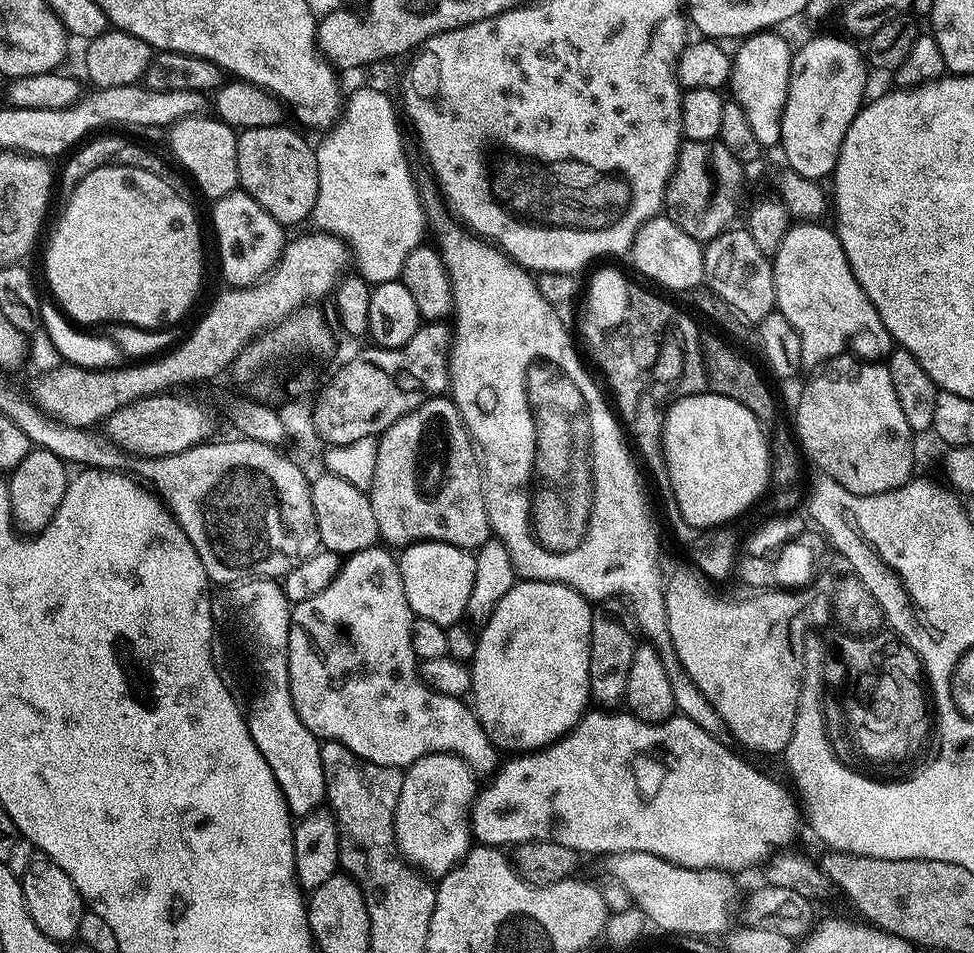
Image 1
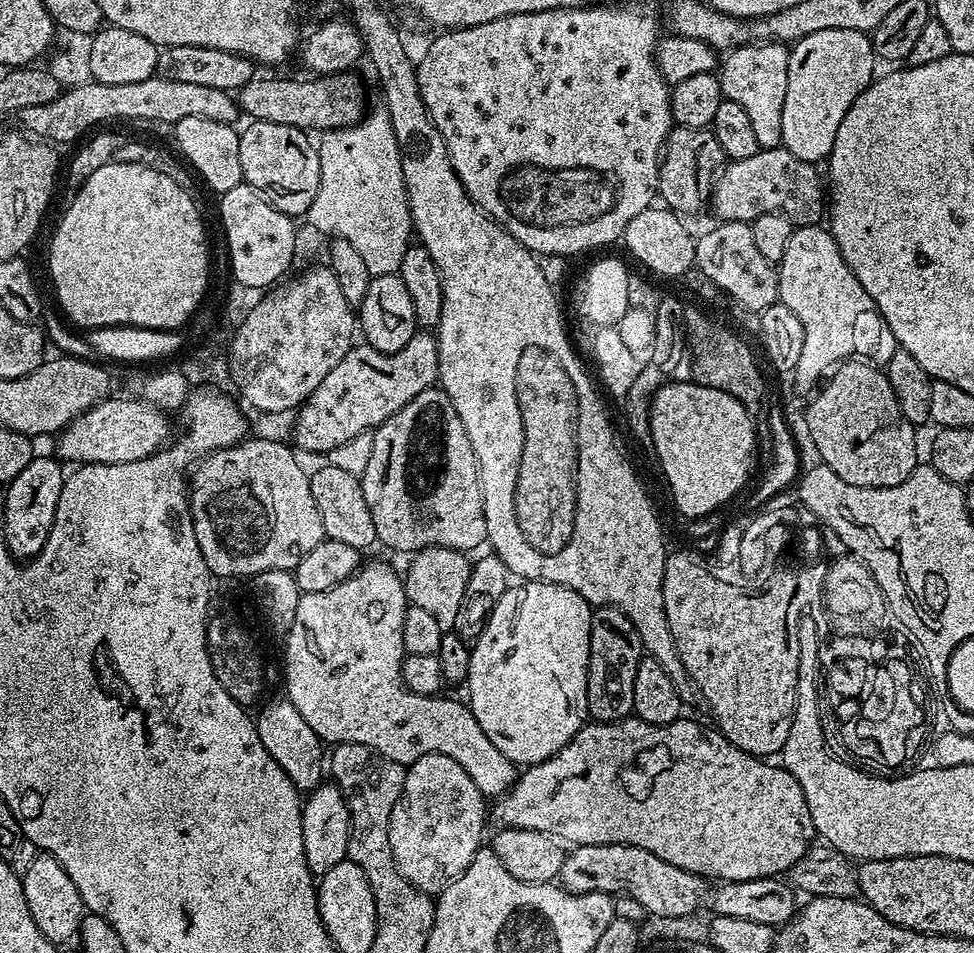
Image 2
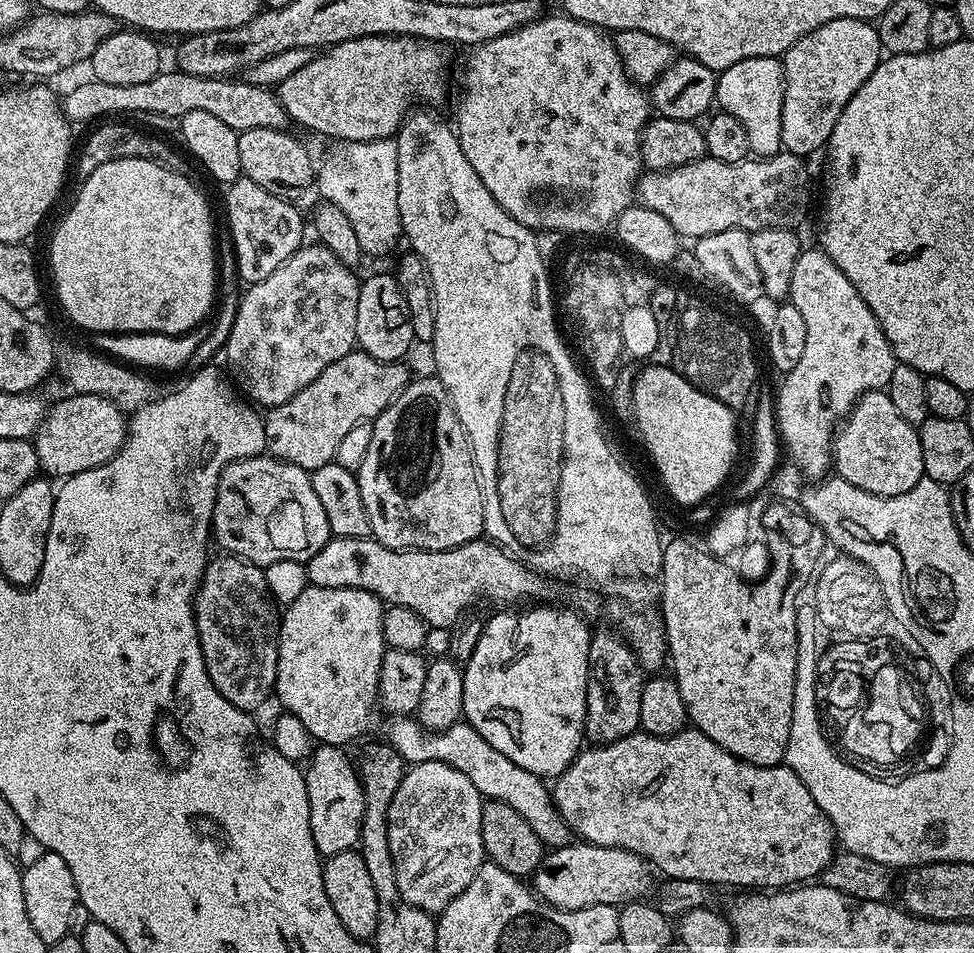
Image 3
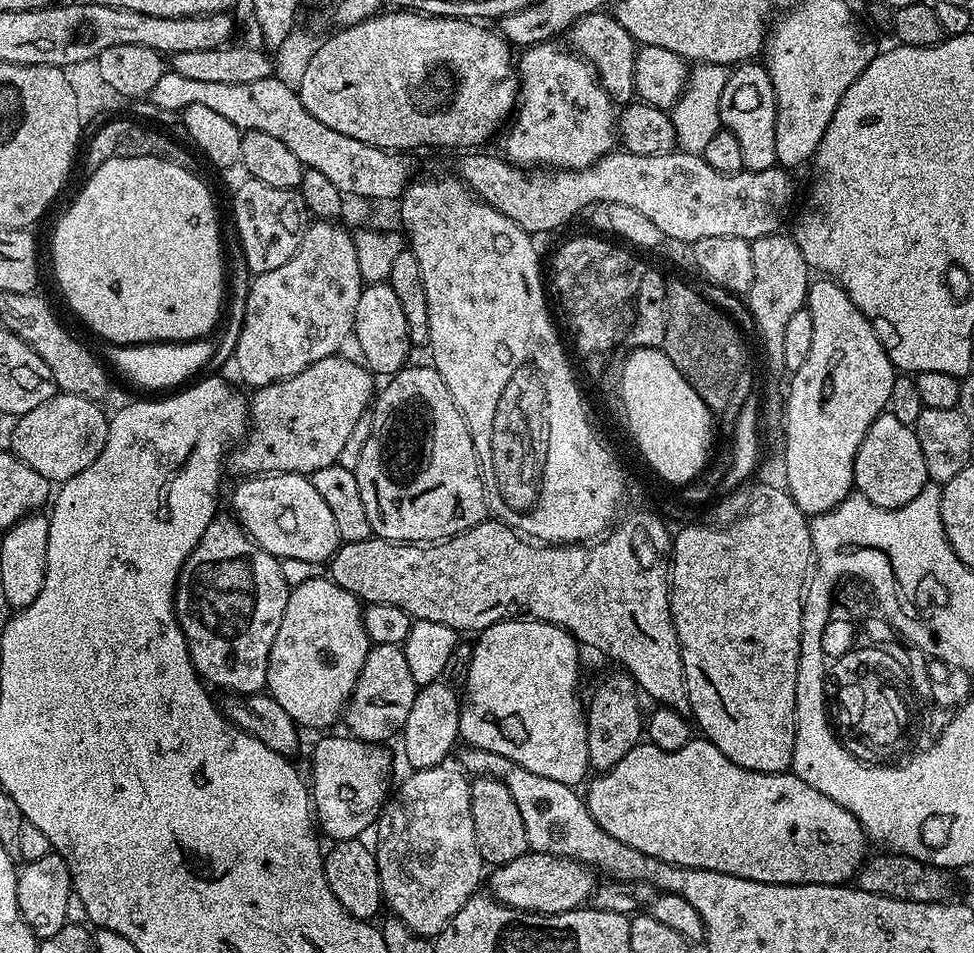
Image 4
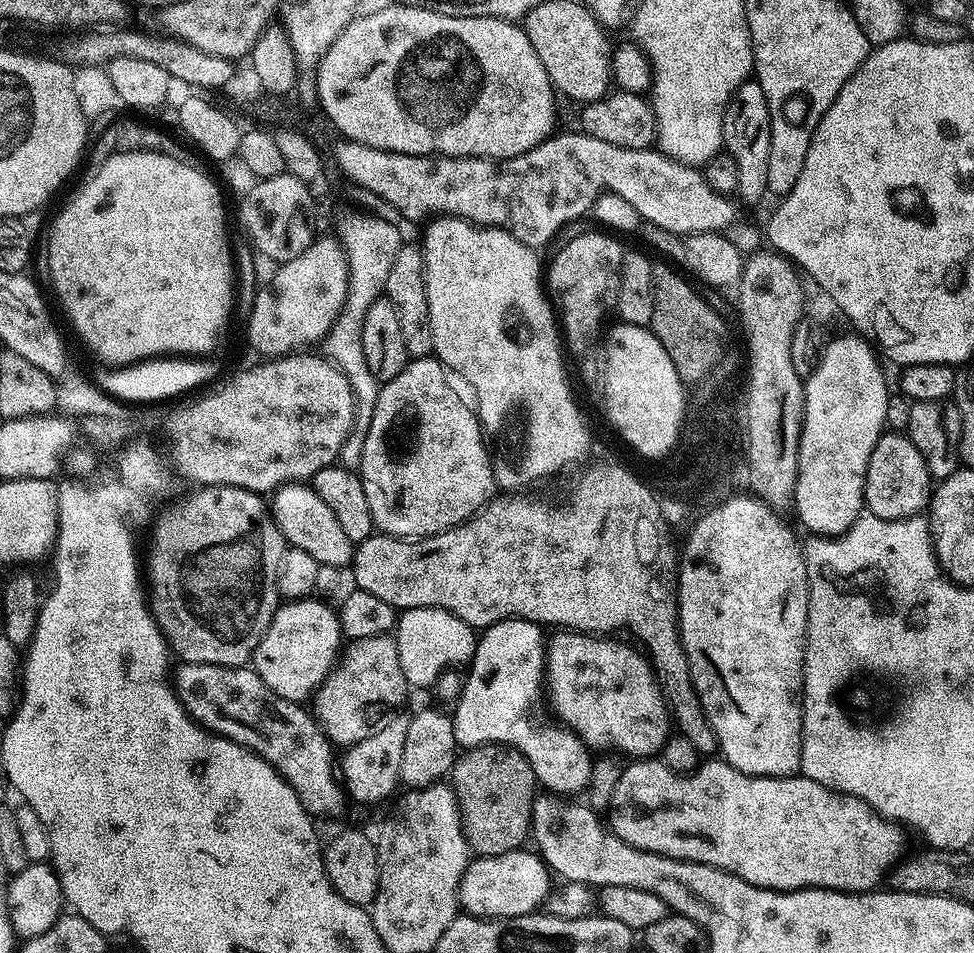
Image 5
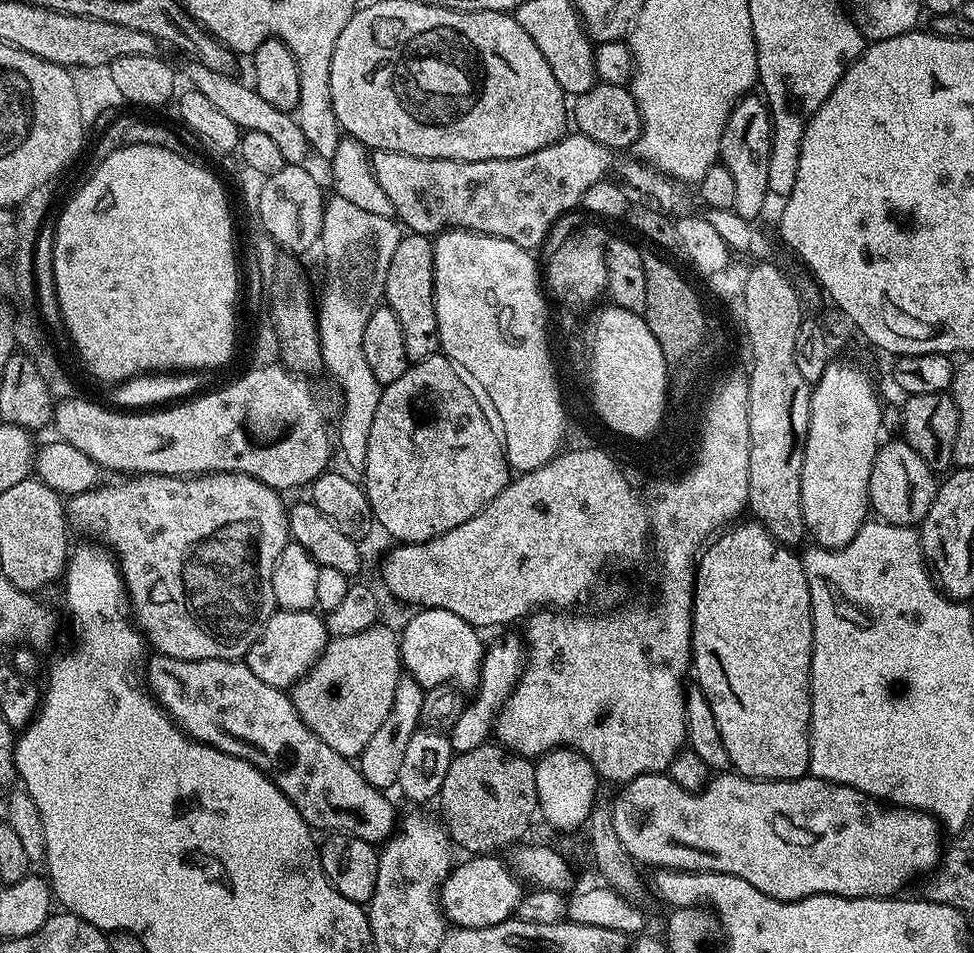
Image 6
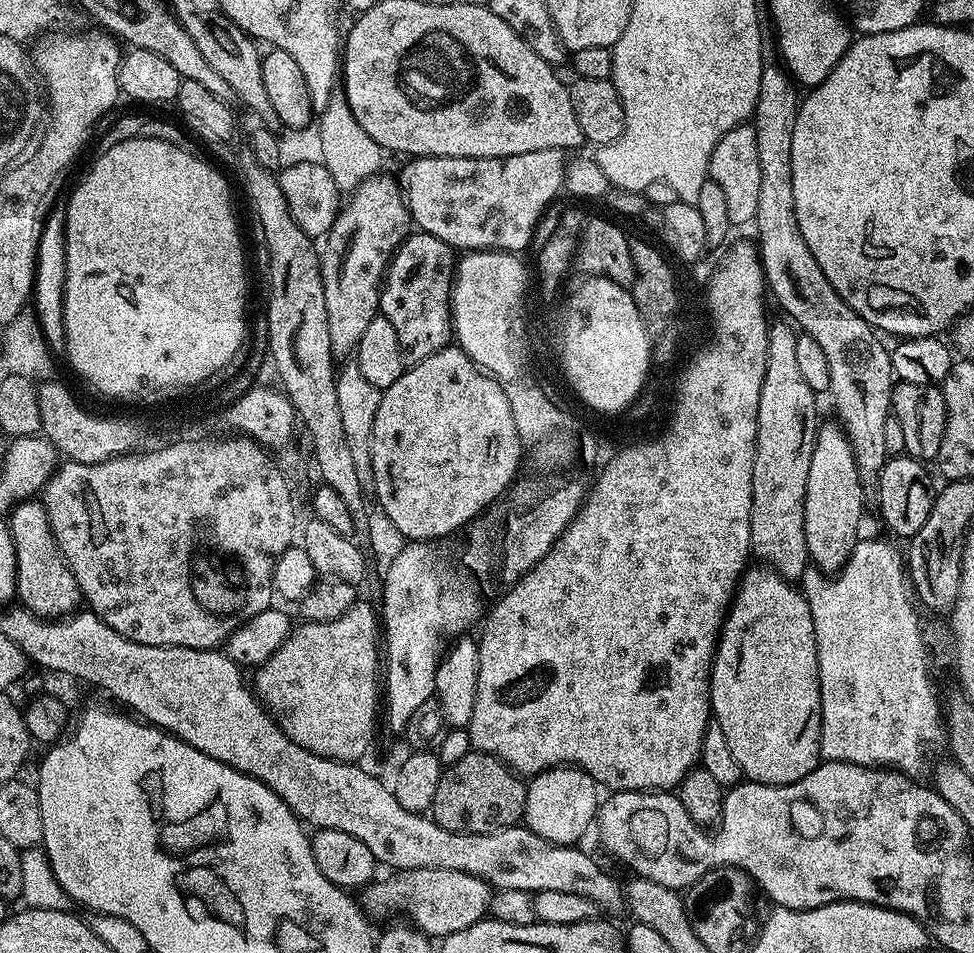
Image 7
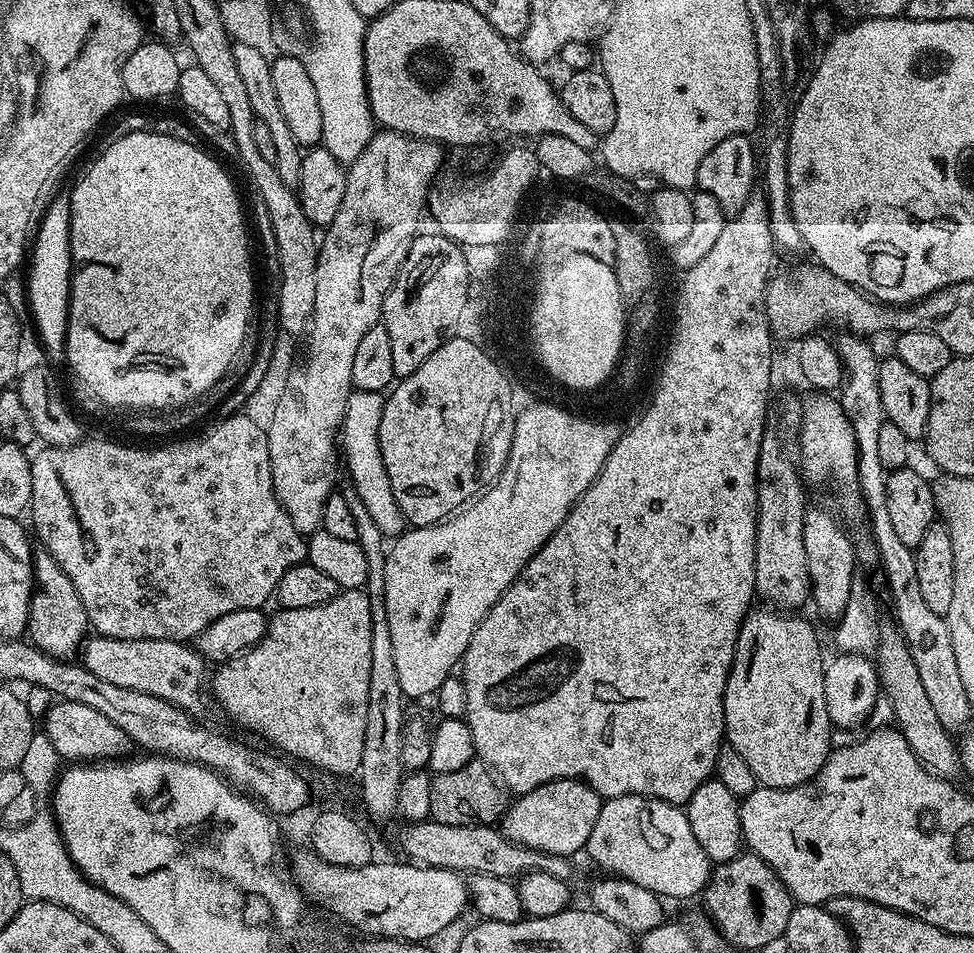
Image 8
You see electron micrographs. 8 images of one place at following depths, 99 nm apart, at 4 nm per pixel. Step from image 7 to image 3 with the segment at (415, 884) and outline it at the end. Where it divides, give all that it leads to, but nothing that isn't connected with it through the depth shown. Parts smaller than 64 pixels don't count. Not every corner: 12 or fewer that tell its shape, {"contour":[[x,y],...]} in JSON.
{"contour":[[569,842],[551,849],[530,884],[569,912],[643,901],[644,857]]}

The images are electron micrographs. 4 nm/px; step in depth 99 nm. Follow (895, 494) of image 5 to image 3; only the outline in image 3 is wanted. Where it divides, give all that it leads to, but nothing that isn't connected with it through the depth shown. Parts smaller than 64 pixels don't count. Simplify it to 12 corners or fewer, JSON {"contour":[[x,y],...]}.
{"contour":[[865,392],[832,441],[837,477],[875,496],[925,479],[917,425]]}

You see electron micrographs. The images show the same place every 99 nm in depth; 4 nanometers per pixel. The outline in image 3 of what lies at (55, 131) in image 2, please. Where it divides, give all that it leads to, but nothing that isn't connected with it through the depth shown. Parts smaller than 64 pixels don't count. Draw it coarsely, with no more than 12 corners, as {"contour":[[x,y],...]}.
{"contour":[[162,70],[70,90],[69,121],[206,110],[236,133],[289,127],[272,88]]}

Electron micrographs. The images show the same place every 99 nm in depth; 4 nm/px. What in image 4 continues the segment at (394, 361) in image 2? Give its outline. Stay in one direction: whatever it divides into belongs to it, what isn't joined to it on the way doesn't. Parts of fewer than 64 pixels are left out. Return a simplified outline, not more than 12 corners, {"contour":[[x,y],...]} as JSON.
{"contour":[[327,356],[257,387],[237,477],[337,463],[373,373]]}

